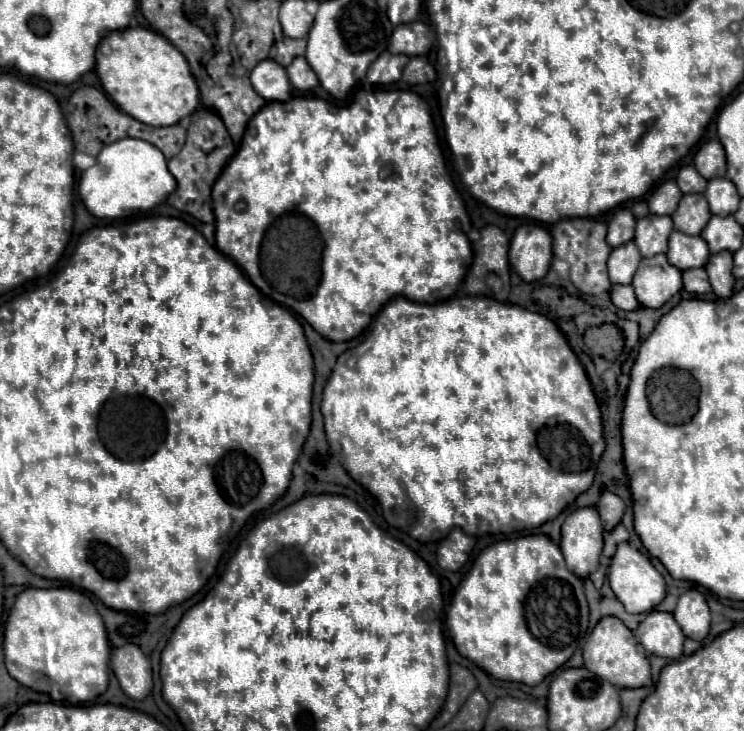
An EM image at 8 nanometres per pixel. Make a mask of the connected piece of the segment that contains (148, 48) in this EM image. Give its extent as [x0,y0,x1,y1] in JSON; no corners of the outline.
[95,28,199,126]

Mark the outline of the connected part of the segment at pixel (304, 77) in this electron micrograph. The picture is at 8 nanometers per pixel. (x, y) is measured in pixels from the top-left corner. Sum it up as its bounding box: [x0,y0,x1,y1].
[287,56,319,90]

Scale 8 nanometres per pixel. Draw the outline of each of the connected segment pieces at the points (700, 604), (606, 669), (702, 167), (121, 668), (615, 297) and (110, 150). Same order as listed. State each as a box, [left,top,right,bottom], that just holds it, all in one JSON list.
[[673,590,711,640],[583,616,653,688],[695,140,725,180],[111,644,153,700],[611,284,639,310],[79,138,177,218]]

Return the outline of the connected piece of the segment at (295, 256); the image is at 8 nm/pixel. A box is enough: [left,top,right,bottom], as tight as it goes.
[213,90,473,342]

